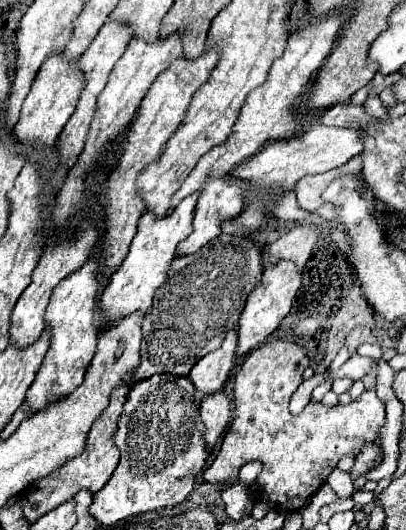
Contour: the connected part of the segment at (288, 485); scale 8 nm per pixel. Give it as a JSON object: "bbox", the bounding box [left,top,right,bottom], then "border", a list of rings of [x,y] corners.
{"bbox":[204,339,386,513],"border":[[[284,339],[268,341],[246,357],[234,381],[232,423],[214,463],[204,471],[208,483],[220,483],[226,477],[238,481],[238,471],[244,463],[260,461],[262,471],[254,479],[260,485],[260,499],[292,513],[308,503],[344,455],[356,459],[364,443],[380,445],[378,435],[386,415],[384,403],[374,391],[364,391],[358,401],[336,407],[324,407],[310,399],[300,415],[290,415],[290,397],[304,381],[302,373],[308,365],[306,349]]]}

